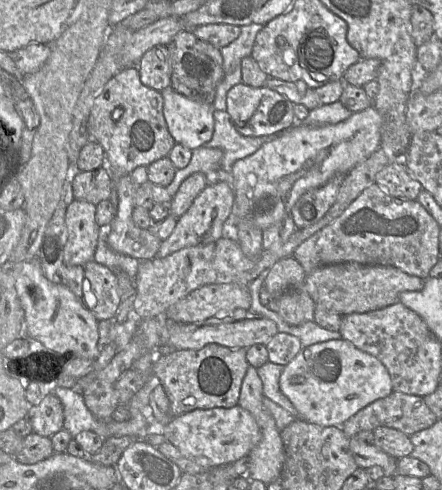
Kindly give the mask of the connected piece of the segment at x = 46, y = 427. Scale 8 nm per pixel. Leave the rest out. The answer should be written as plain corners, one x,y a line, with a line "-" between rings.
49,393
41,398
40,402
31,406
27,418
33,432
51,438
52,435
63,429
63,406
58,397

